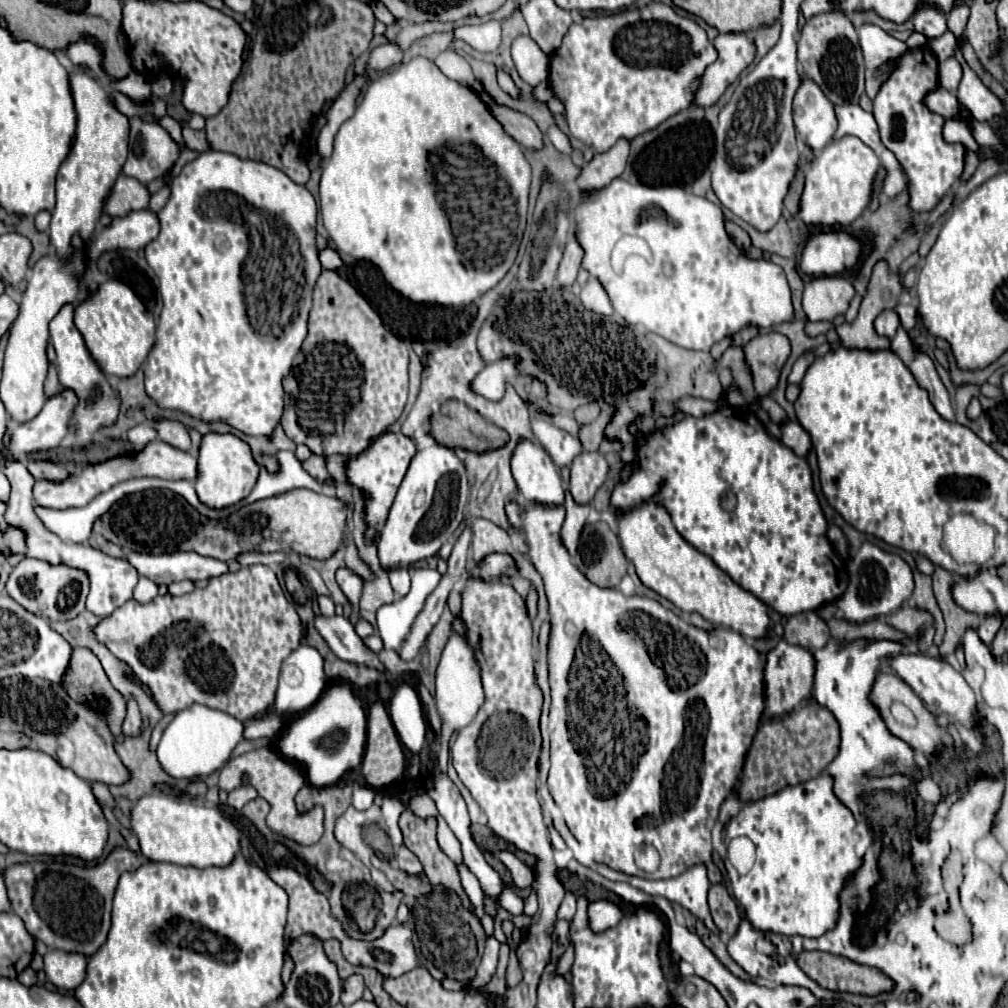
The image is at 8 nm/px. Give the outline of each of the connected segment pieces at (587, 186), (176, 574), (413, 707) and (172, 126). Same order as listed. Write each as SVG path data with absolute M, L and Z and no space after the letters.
M619 139L609 151L595 153L593 159L581 169L577 177L577 189L579 191L599 191L607 187L613 179L621 177L627 165L631 141L629 139Z
M175 551L163 555L147 555L147 553L127 553L127 561L137 569L139 575L153 579L157 585L173 583L173 581L205 581L209 577L217 577L227 573L227 563L217 561L213 557L203 557L195 551Z
M399 685L389 703L389 715L403 745L409 751L419 753L425 743L427 723L423 719L423 707L417 691L409 685Z
M163 117L163 119L161 119L161 125L169 131L169 135L175 139L175 143L179 143L181 147L185 147L185 139L183 139L183 135L181 135L181 125L179 125L179 121L175 121L175 119L171 119L171 117Z

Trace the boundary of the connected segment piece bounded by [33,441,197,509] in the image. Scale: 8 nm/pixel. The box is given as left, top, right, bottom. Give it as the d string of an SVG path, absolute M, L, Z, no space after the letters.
M151 441L145 445L145 449L129 455L117 455L113 459L107 459L103 463L83 465L79 467L79 473L67 475L63 481L49 481L39 479L33 487L33 499L35 503L51 509L67 509L67 507L85 507L93 497L107 491L109 487L129 481L133 477L161 477L161 479L195 479L197 473L197 455L179 451L163 441Z

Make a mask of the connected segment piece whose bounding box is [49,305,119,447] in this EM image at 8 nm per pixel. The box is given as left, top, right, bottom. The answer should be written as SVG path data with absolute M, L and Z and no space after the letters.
M65 305L59 315L49 323L49 333L51 333L51 343L57 351L57 369L59 369L59 383L63 387L69 387L77 393L79 397L79 405L73 413L75 425L77 425L77 441L75 447L83 447L91 443L91 435L103 427L103 425L111 425L117 417L119 411L119 397L115 395L115 391L109 387L109 383L105 381L105 375L99 371L97 363L91 359L81 333L75 329L73 325L73 305Z

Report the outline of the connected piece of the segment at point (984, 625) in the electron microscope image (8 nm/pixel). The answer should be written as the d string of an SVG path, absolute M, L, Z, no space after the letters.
M985 615L985 617L981 617L981 623L977 627L977 633L979 633L979 637L985 643L991 643L995 639L999 627L1001 627L1001 617L999 615Z

